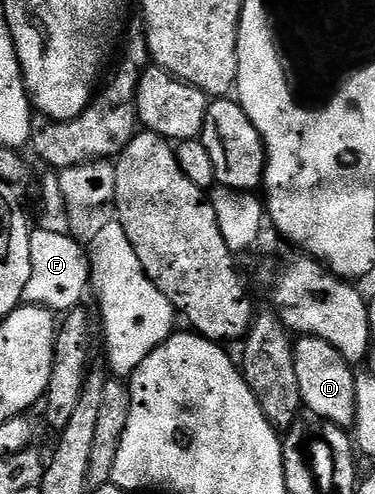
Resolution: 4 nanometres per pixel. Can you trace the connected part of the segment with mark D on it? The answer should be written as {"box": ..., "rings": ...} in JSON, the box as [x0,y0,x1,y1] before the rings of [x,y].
{"box":[293,336,356,428],"rings":[[[302,336],[293,343],[296,382],[299,385],[301,405],[318,418],[323,418],[323,423],[333,424],[343,428],[349,427],[354,421],[354,392],[356,377],[352,371],[351,363],[342,357],[332,344],[319,338]]]}

